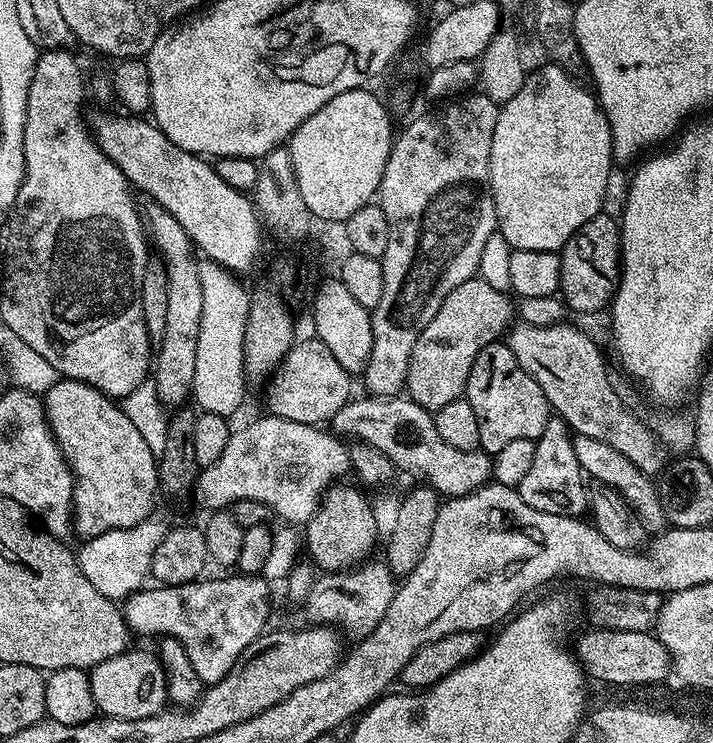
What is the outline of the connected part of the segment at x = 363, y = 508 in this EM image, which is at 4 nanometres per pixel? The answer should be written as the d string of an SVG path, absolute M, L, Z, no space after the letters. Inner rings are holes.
M344 483L332 484L324 492L315 514L304 526L304 546L308 548L309 559L317 569L327 573L343 571L366 560L378 538L378 520L367 498L356 487Z

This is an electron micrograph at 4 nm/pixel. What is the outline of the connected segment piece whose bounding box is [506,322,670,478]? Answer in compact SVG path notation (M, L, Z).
M520 322L507 333L506 343L514 350L518 366L542 386L549 409L562 417L575 435L606 442L606 446L614 446L618 454L630 458L647 476L659 477L670 463L665 441L659 435L654 436L624 405L608 377L603 350L582 329L568 323L534 326Z

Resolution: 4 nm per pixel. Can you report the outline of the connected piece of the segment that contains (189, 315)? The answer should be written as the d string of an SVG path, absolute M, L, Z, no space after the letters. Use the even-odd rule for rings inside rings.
M145 199L143 203L142 224L154 244L156 239L160 247L159 259L166 274L166 334L162 334L157 347L160 349L154 352L154 383L163 404L180 406L189 399L194 382L198 326L202 322L202 281L198 278L197 257L192 257L194 245L186 230L178 226L178 218L174 218L174 214L167 212L158 202Z

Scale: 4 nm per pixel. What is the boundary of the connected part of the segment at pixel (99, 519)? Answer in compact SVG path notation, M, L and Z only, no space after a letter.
M60 378L43 393L44 417L62 450L65 462L72 472L72 527L80 538L91 538L106 534L106 530L133 528L153 515L152 507L156 504L160 486L158 457L152 453L150 446L138 434L138 426L126 418L119 403L113 397L98 391L94 385L84 380Z

